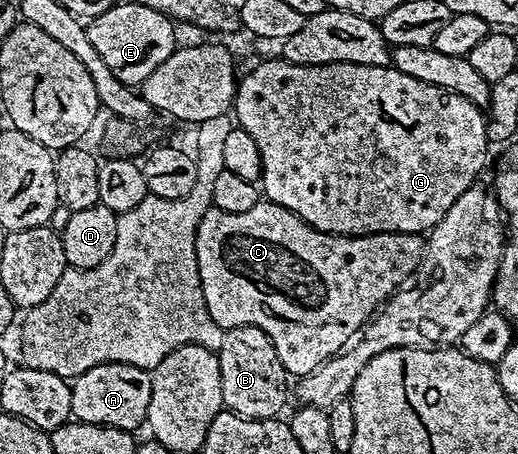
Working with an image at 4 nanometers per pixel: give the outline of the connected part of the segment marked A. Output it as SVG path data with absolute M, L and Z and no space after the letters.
M102 364L74 377L71 386L71 415L80 424L96 424L134 433L147 422L151 397L151 372L132 364Z

